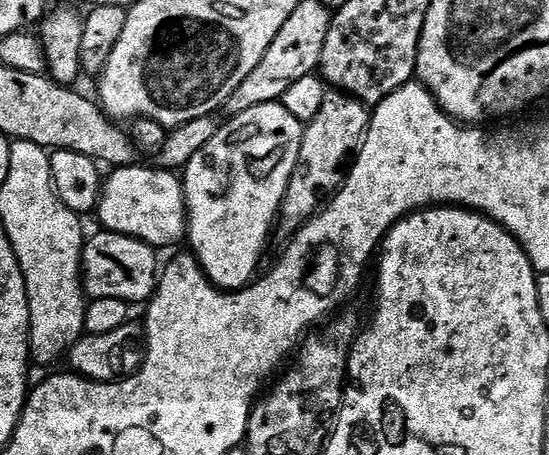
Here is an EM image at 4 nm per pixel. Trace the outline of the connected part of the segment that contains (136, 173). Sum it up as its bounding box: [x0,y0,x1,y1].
[98,163,188,247]

